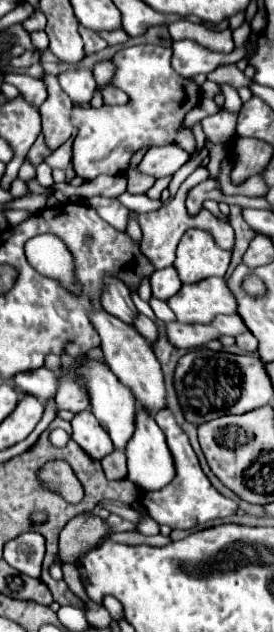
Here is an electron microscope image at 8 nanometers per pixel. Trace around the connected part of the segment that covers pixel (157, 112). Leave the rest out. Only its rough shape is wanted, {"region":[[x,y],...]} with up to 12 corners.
{"region":[[171,49],[115,53],[129,103],[74,108],[73,168],[121,175],[141,147],[177,145],[199,103]]}

